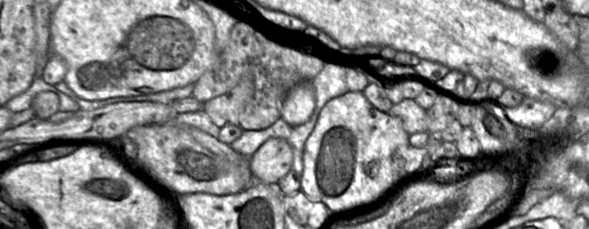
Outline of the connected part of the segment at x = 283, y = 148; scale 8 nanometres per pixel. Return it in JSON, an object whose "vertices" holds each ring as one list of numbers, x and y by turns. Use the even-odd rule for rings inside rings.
{"vertices":[[271,138,249,157,249,169,254,180,278,184,292,169,293,150,283,138]]}

